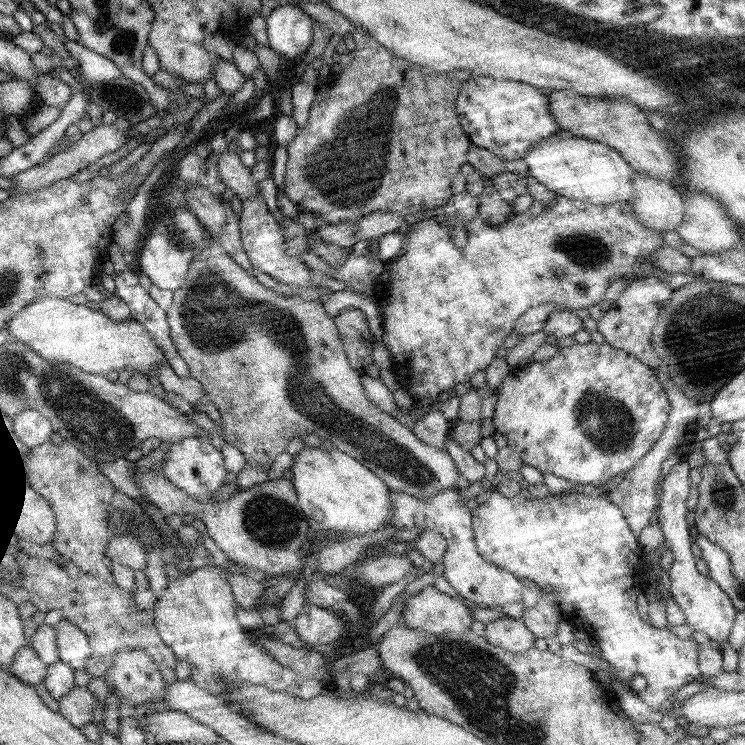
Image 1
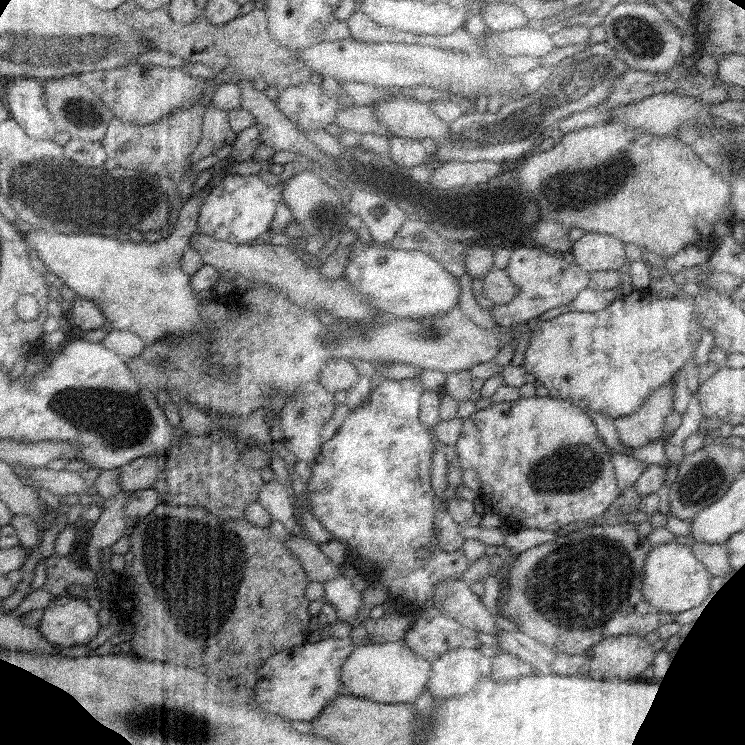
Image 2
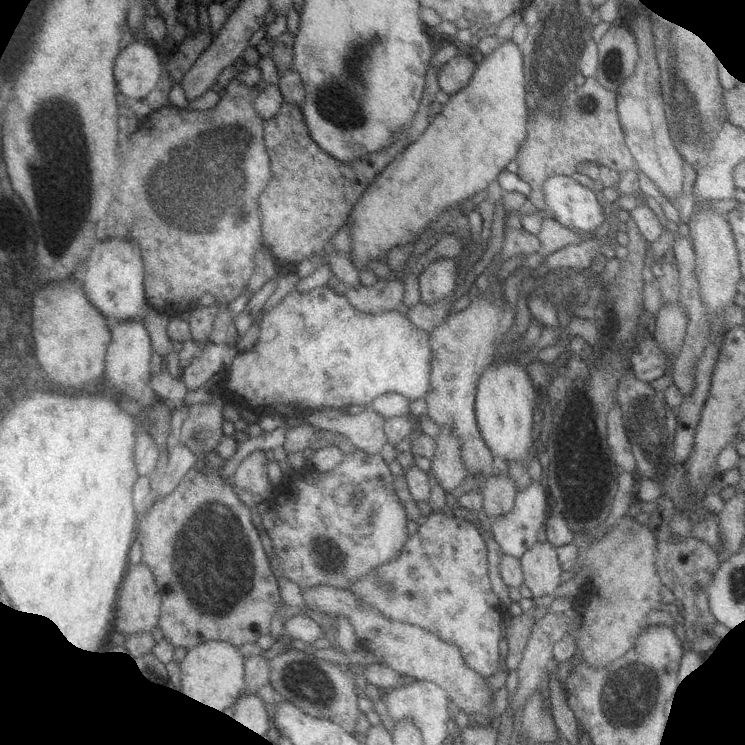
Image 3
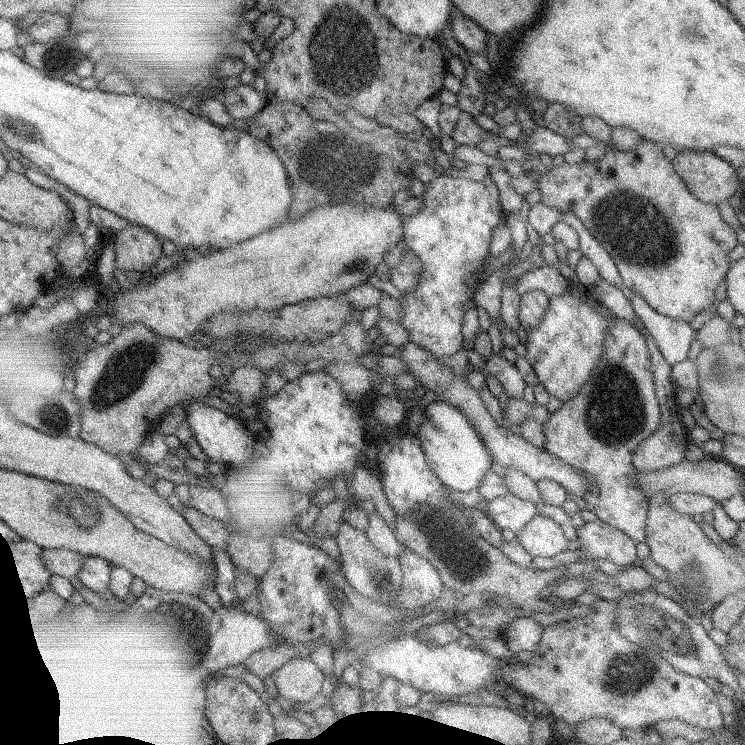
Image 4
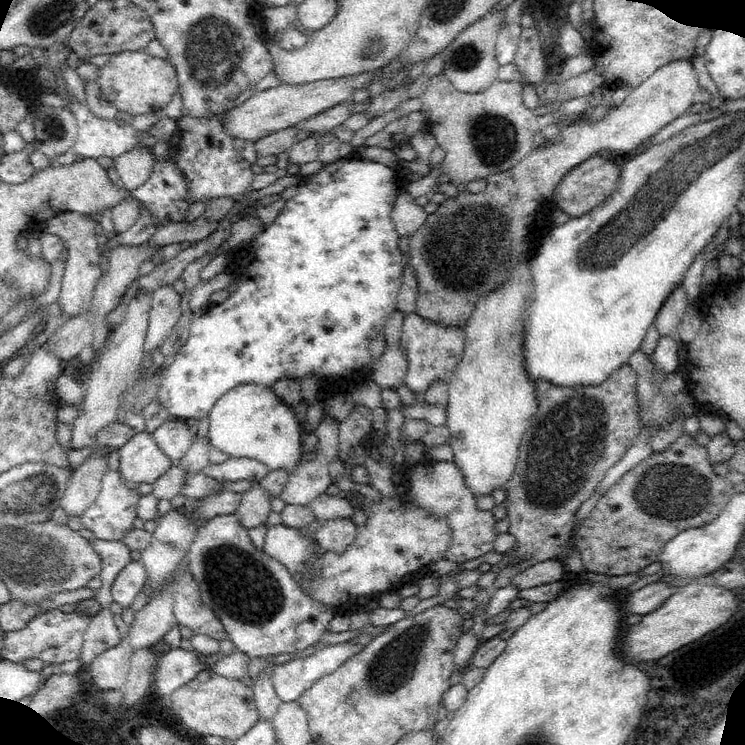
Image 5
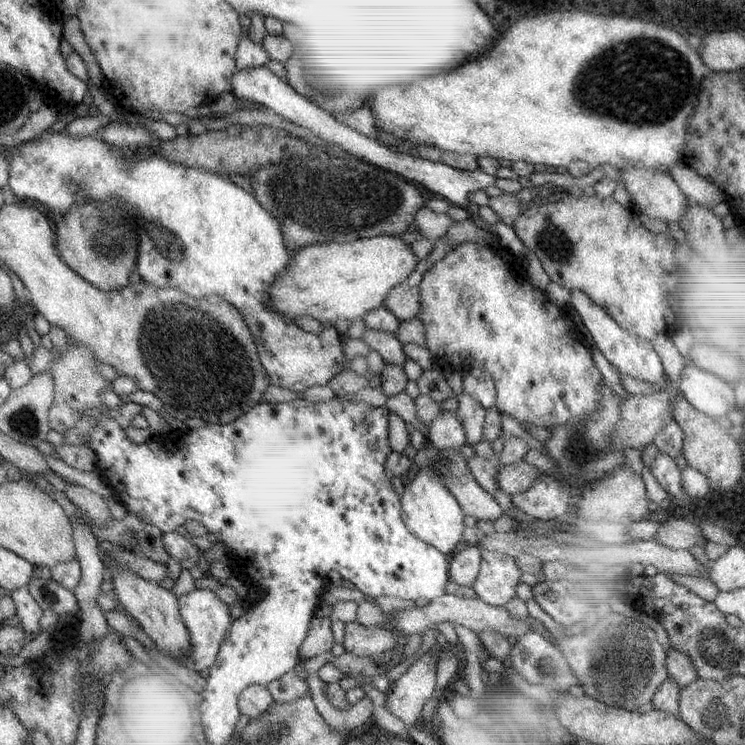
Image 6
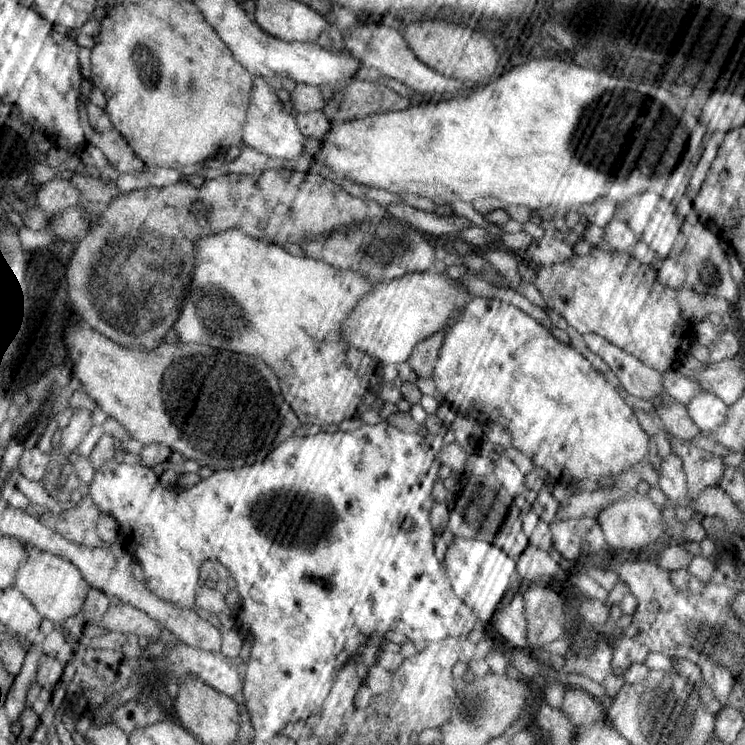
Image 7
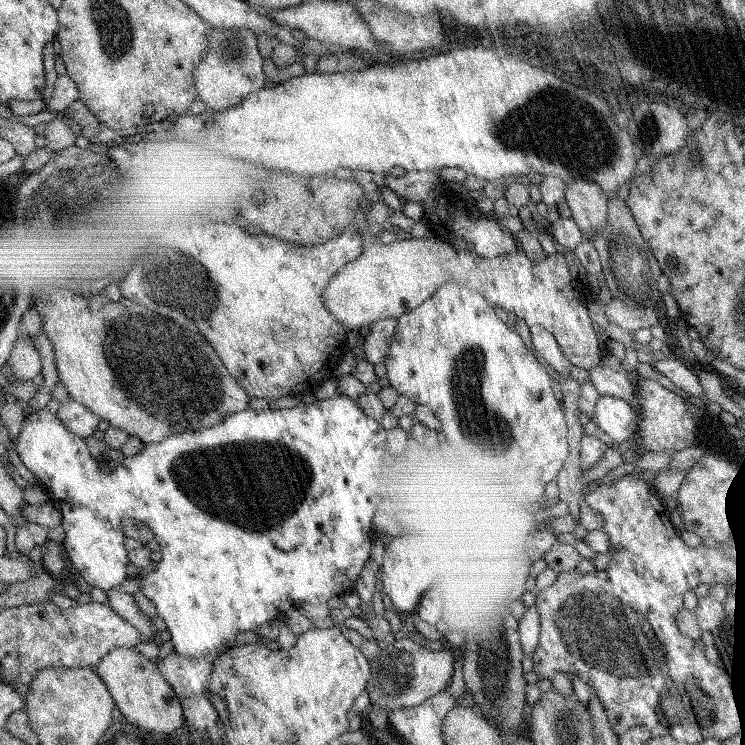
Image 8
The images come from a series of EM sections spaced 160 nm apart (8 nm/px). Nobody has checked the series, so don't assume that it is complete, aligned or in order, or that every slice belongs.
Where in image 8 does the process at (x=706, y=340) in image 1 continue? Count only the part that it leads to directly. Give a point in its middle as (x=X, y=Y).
(x=385, y=281)

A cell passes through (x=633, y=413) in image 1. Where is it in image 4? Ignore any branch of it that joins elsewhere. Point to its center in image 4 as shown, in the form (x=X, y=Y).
(x=563, y=352)

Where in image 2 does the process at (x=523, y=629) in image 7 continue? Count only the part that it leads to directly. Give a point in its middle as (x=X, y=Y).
(x=544, y=280)

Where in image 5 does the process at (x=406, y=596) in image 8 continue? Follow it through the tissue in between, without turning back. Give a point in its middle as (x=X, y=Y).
(x=249, y=421)

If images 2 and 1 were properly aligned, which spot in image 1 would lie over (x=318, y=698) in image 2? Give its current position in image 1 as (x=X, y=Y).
(x=513, y=107)

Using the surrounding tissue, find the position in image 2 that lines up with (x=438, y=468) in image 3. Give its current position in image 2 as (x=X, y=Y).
(x=491, y=360)

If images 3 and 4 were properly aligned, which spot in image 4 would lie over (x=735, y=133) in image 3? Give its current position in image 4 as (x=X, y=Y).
(x=64, y=561)

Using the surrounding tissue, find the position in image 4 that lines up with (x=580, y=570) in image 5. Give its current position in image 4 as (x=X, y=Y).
(x=449, y=91)

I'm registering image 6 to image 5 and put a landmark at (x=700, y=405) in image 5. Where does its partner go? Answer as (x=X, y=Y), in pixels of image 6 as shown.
(x=229, y=81)

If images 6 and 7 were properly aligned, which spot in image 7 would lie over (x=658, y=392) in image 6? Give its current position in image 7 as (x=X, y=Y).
(x=678, y=422)

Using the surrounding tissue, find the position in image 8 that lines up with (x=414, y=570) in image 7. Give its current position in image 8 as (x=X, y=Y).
(x=345, y=546)

